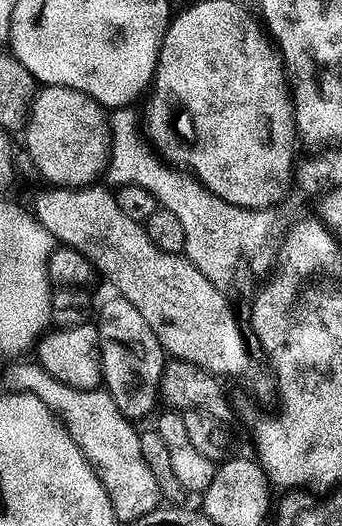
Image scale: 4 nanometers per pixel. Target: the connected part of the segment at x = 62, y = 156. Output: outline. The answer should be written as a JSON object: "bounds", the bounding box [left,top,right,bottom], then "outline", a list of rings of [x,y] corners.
{"bounds":[21,86,111,189],"outline":[[[40,86],[27,112],[25,130],[21,138],[27,142],[27,155],[31,163],[55,187],[74,189],[90,187],[107,169],[107,156],[111,153],[111,125],[108,112],[93,97],[68,87]]]}

